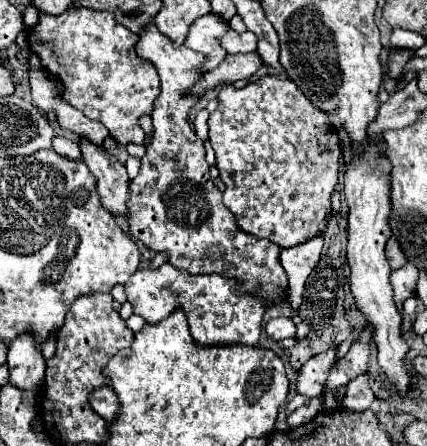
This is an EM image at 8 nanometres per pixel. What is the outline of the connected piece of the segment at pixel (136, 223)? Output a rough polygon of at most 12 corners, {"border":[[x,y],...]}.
{"border":[[152,23],[162,85],[130,235],[278,299],[280,247],[238,227],[188,119],[206,59]]}

